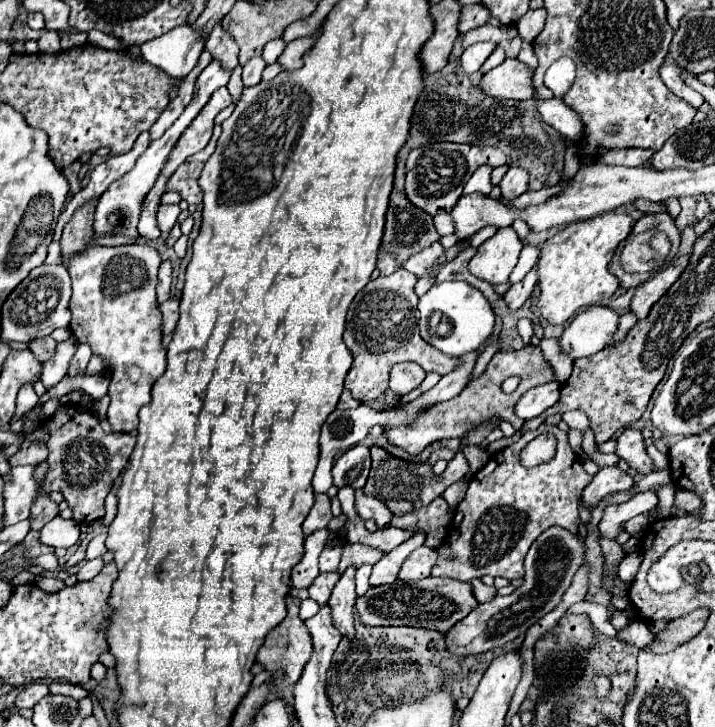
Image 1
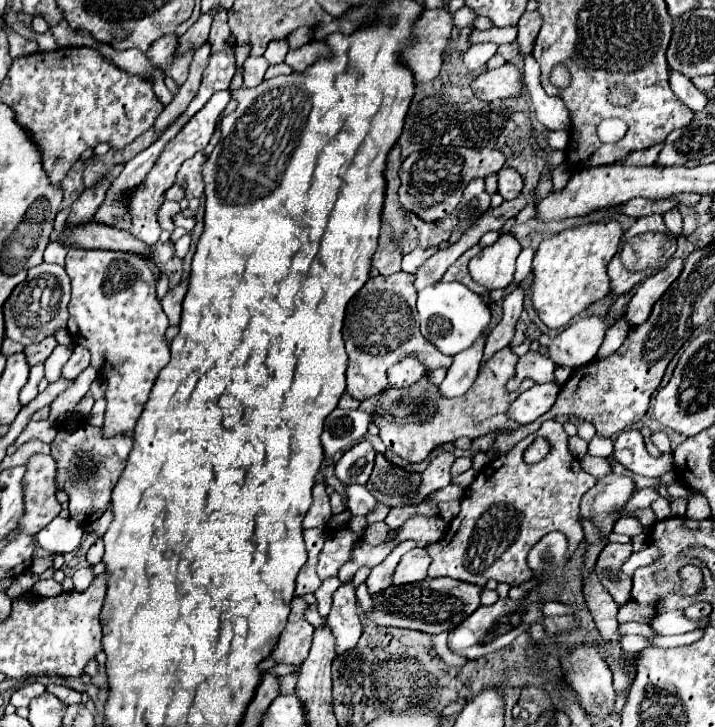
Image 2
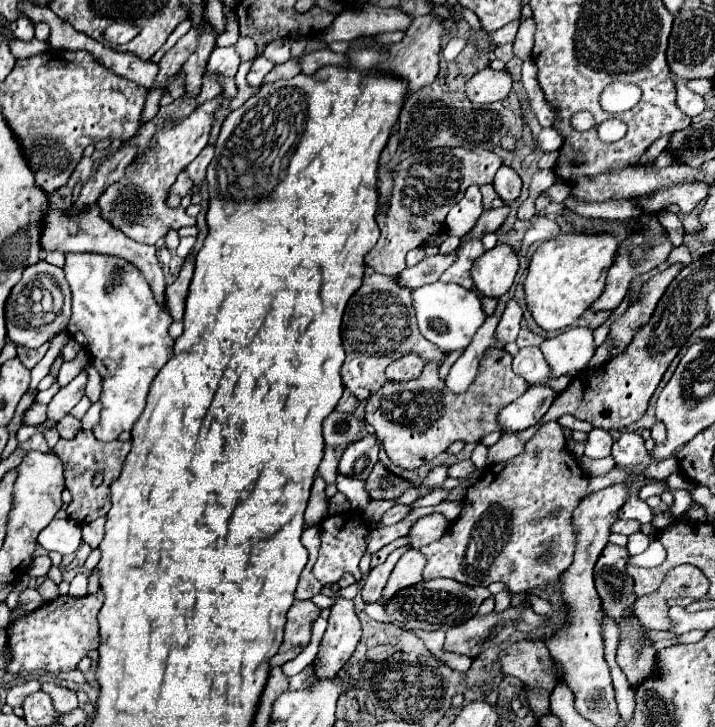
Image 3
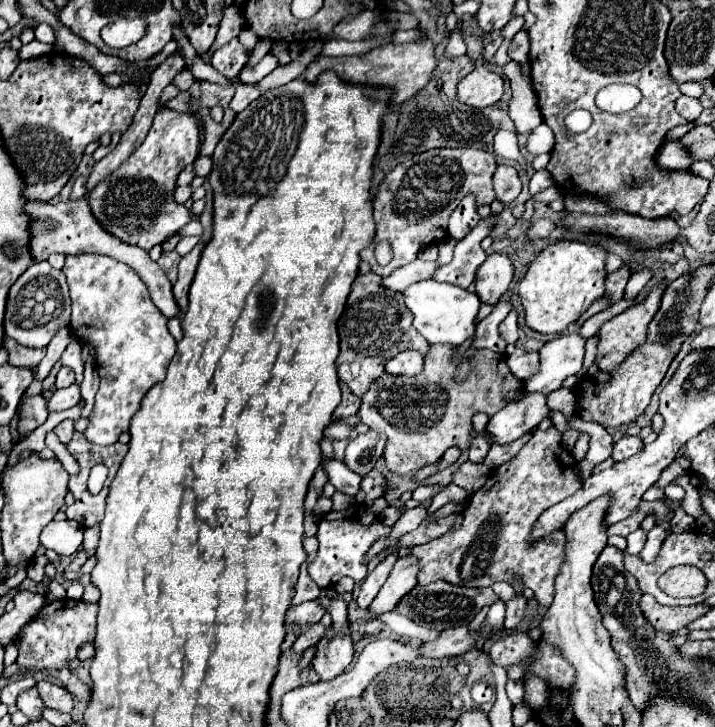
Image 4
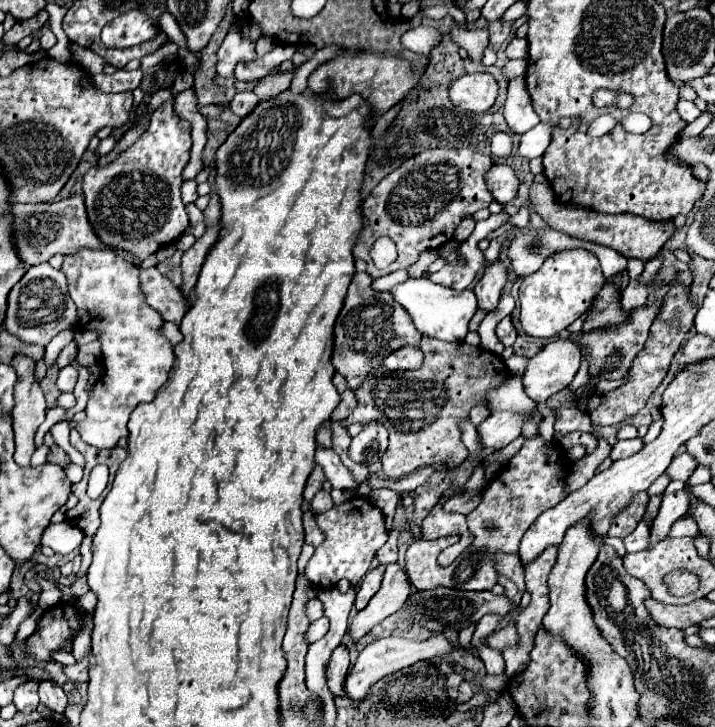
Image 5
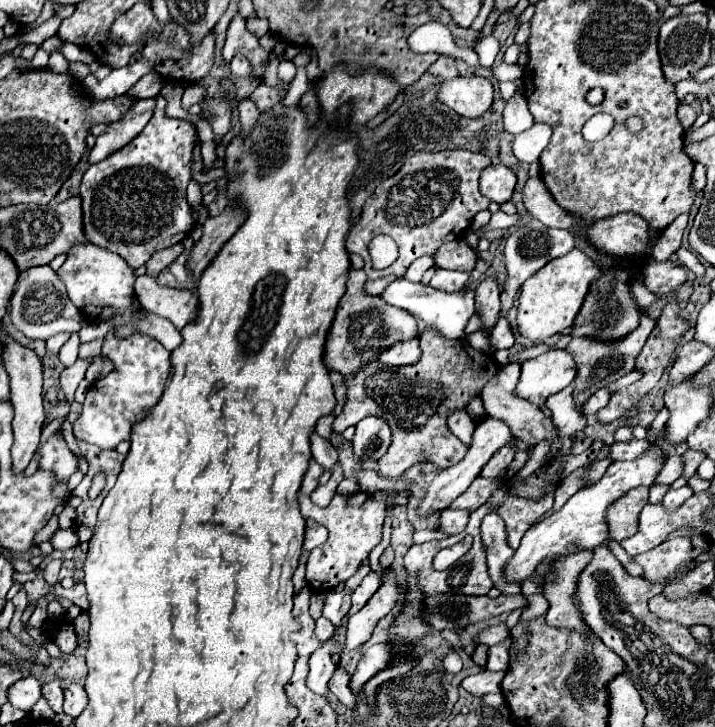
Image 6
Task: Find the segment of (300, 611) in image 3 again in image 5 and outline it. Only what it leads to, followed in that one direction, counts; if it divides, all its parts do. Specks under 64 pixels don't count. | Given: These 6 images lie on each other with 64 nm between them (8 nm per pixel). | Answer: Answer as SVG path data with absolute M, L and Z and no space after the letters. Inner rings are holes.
M312 598L312 600L306 604L306 616L308 616L310 620L318 620L318 618L324 616L324 606L322 606L322 602L320 602L318 598Z

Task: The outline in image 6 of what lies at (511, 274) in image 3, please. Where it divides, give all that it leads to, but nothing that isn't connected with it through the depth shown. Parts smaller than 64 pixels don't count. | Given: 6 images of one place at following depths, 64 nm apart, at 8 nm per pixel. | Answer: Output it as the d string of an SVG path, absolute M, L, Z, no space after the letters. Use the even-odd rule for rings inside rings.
M488 276L476 286L476 312L482 318L482 330L496 324L500 314L500 284L496 276Z

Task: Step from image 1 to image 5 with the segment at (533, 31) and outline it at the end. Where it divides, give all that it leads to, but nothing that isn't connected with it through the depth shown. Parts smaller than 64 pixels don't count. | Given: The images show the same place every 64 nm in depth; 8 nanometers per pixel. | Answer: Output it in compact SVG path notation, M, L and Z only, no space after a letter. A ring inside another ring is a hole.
M514 36L506 48L508 58L528 58L528 40Z

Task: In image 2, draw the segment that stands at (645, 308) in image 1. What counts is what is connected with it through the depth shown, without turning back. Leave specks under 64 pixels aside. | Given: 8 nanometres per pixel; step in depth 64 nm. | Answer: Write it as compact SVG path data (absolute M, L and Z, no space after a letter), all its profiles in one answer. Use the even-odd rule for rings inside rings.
M672 258L668 262L668 266L660 272L656 272L654 276L650 276L648 280L644 280L636 294L632 296L630 304L628 304L628 310L624 314L624 318L632 324L632 326L638 326L642 322L646 322L646 318L650 316L650 310L654 306L654 302L668 290L668 286L680 276L682 272L682 266L684 266L684 260L682 258Z

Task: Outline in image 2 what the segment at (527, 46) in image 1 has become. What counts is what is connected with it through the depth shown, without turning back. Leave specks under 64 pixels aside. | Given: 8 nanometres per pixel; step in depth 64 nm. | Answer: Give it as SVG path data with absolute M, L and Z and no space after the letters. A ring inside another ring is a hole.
M532 54L524 56L524 82L530 94L532 110L536 112L536 118L548 128L548 130L564 130L572 132L572 118L566 110L562 98L548 98L546 92L540 86L540 64Z

